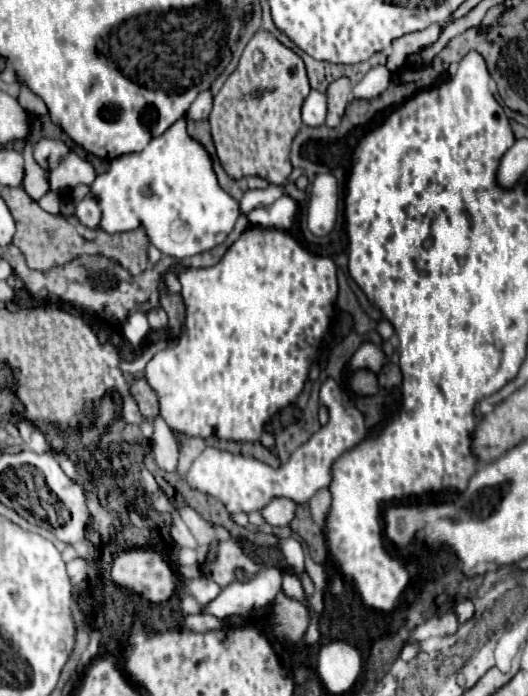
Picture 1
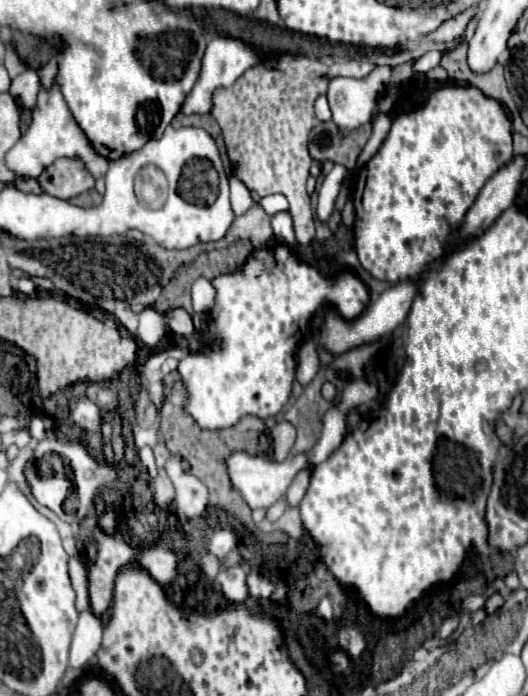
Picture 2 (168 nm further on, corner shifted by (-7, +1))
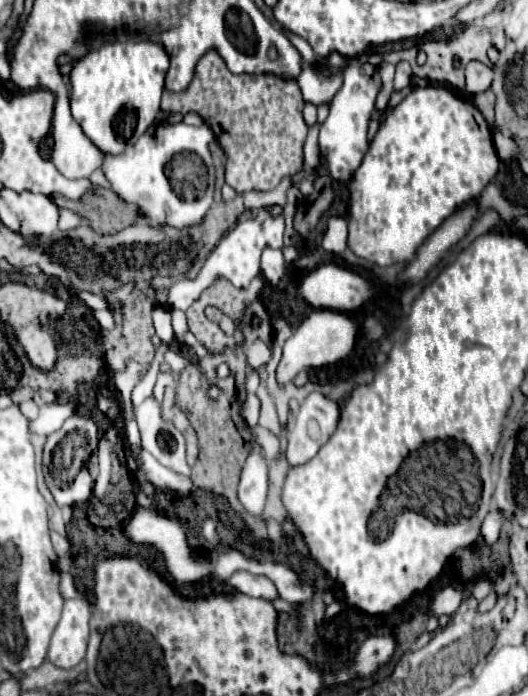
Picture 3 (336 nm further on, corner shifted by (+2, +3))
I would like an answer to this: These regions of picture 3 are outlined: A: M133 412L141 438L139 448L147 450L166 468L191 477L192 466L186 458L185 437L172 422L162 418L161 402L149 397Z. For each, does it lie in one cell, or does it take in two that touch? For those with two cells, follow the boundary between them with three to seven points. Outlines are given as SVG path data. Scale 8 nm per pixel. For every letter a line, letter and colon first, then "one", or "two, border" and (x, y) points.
A: one

